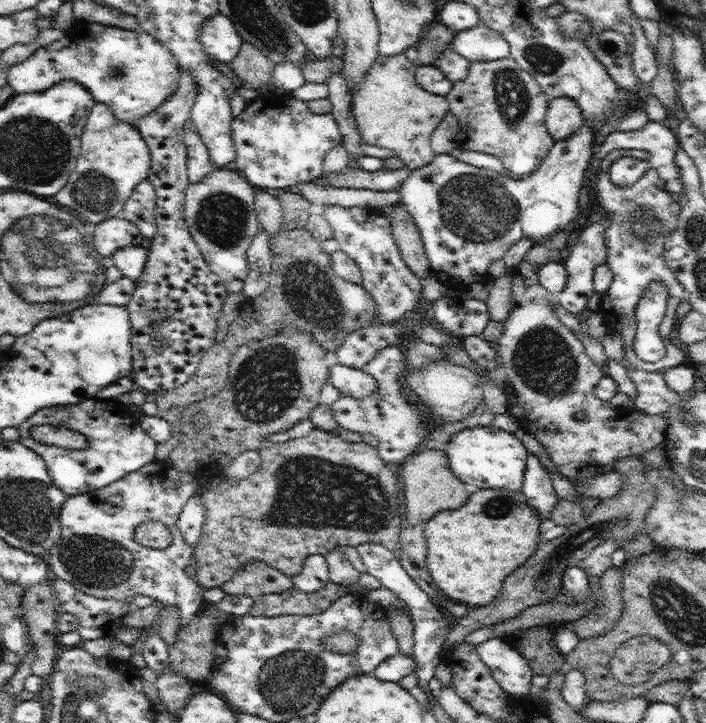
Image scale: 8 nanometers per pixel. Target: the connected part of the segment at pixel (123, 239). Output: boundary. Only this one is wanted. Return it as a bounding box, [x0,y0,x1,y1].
[94,215,144,260]

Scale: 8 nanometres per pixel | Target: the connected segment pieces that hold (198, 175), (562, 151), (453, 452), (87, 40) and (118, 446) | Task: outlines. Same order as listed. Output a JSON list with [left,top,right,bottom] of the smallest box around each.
[[183,119,218,183],[399,121,596,289],[441,424,529,494],[7,22,183,128],[17,396,158,496]]

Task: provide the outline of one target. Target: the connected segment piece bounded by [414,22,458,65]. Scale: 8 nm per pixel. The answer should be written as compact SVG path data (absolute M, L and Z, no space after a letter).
M436 22L431 30L424 35L422 40L416 44L418 58L416 64L432 65L435 62L434 56L440 54L448 45L451 44L453 38L458 32L448 28L440 22Z

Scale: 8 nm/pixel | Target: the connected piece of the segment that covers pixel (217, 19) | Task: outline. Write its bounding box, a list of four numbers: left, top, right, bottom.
[199,14,244,63]

